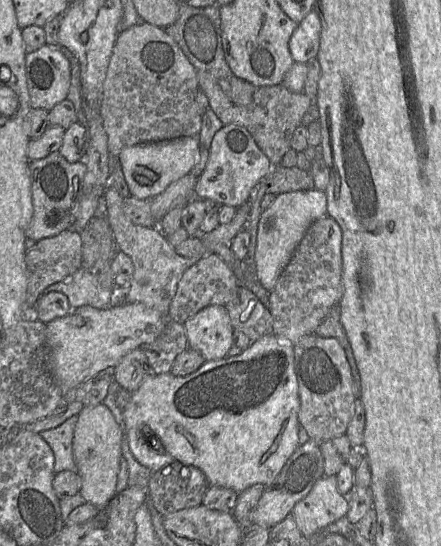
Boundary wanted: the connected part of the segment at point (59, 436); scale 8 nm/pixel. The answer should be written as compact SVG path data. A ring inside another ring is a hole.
M74 415L61 425L40 433L53 451L55 474L64 470L76 471L72 445L77 420L78 415Z

